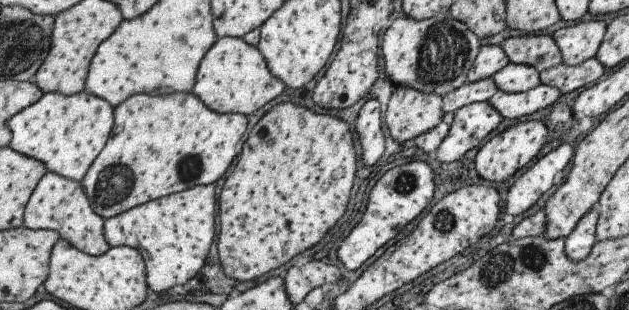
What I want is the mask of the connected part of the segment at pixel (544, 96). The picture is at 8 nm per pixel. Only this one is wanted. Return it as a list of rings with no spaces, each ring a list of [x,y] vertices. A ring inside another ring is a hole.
[[[540,83],[527,92],[509,94],[498,90],[489,102],[503,119],[520,119],[555,104],[561,94],[557,87]]]

